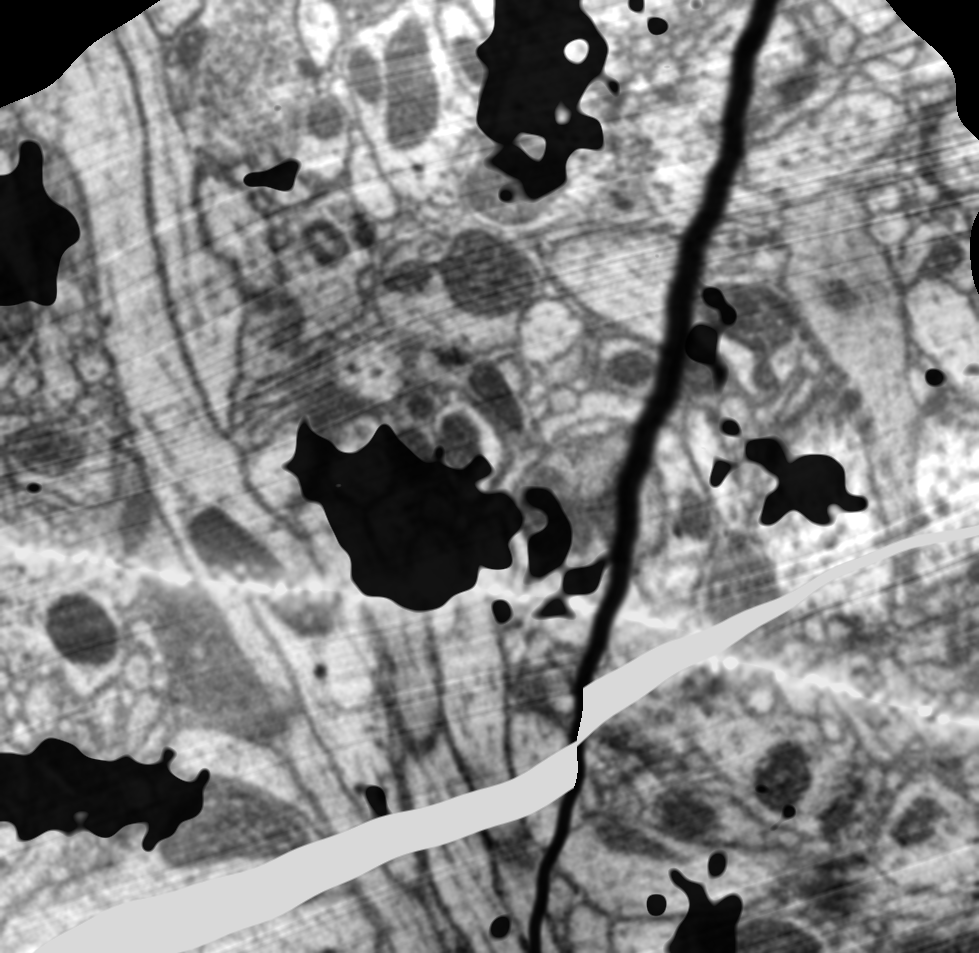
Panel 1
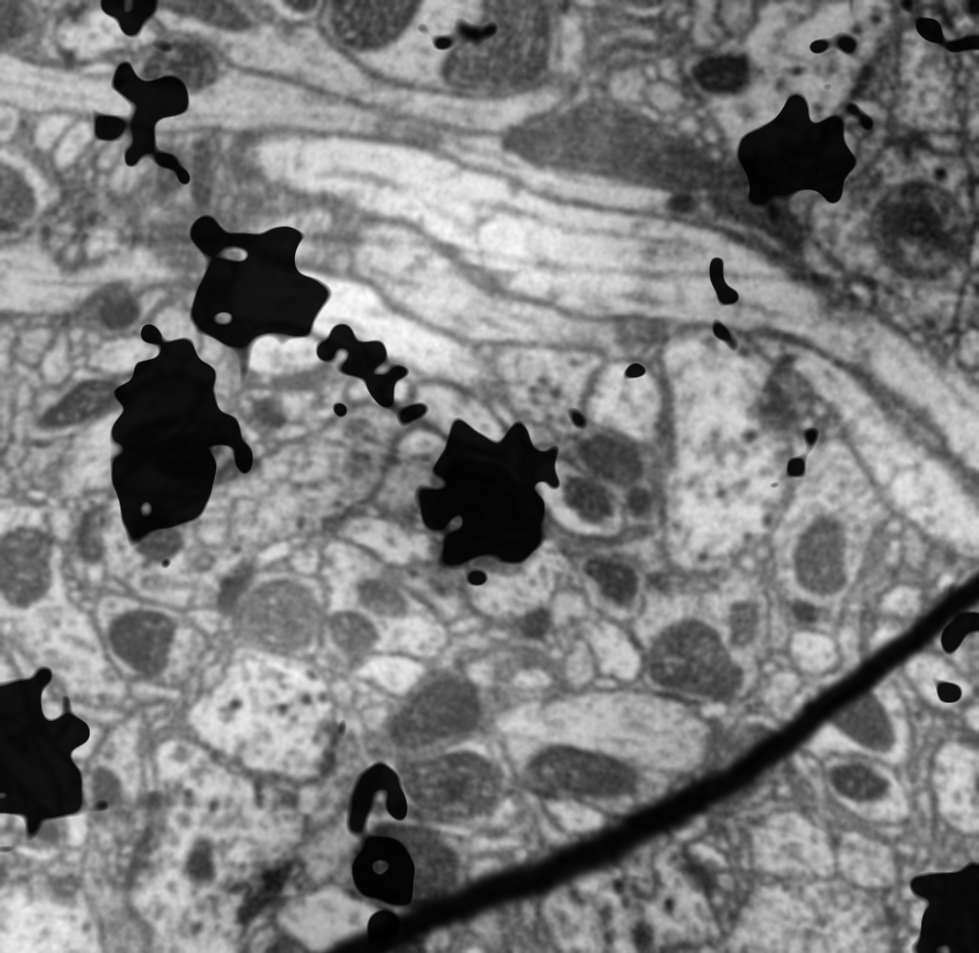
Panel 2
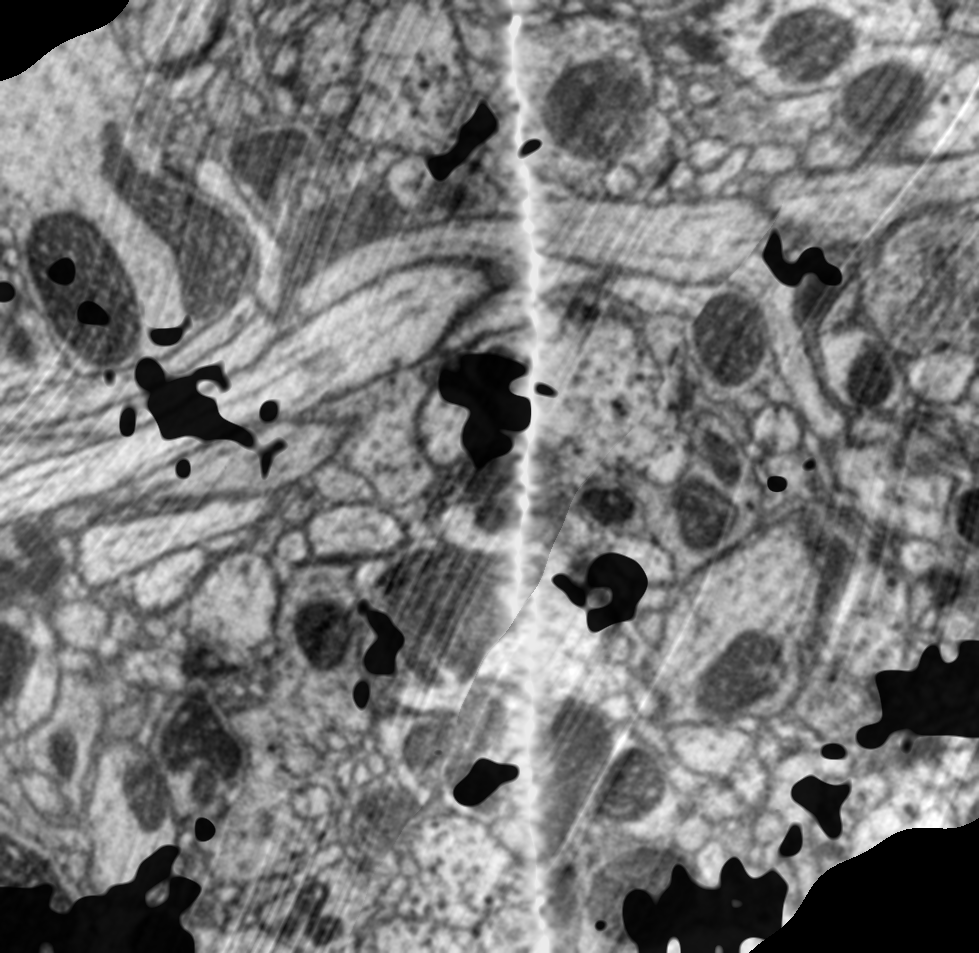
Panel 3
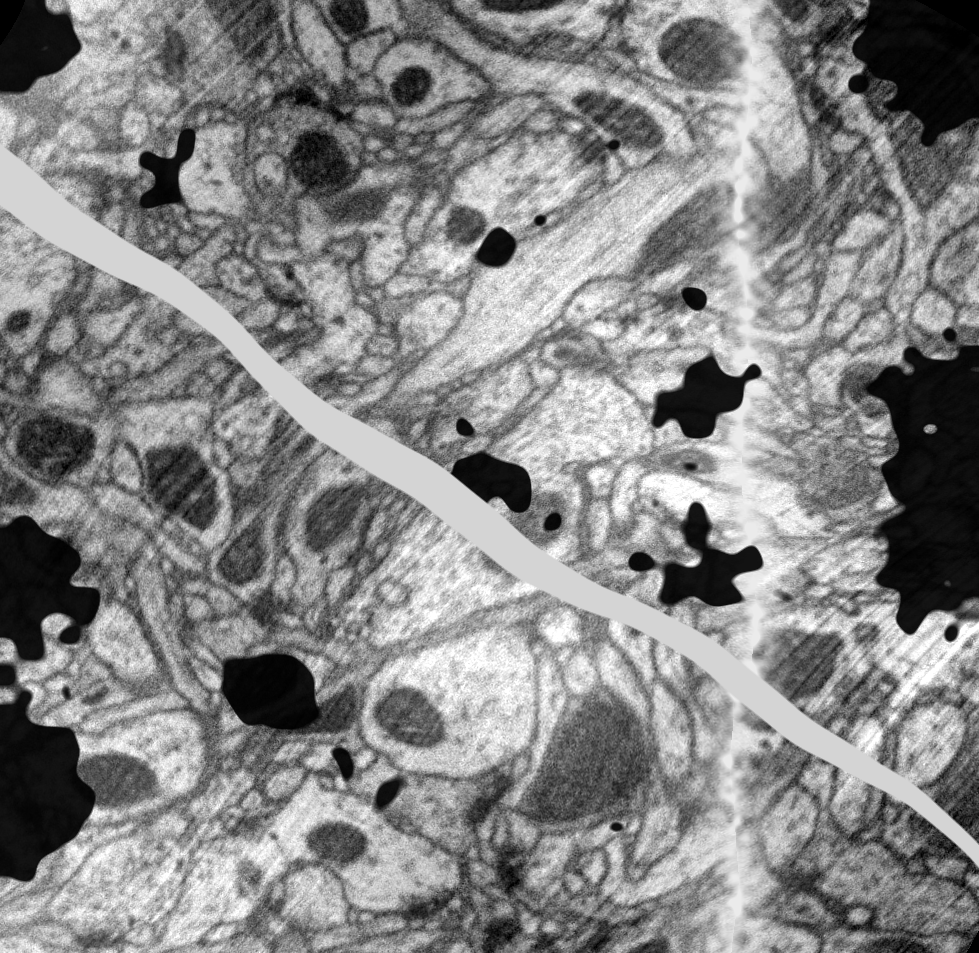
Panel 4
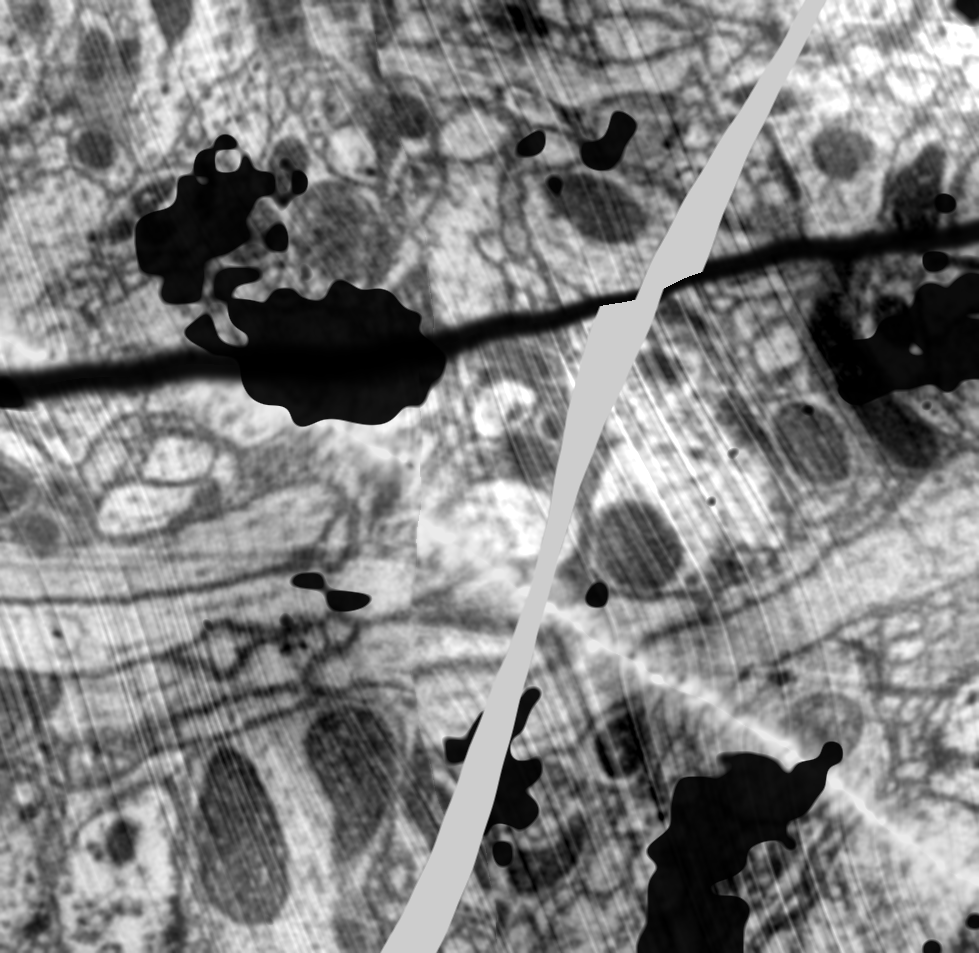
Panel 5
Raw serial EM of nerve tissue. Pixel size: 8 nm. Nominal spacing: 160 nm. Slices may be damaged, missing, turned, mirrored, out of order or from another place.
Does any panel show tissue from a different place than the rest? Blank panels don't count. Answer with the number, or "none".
4

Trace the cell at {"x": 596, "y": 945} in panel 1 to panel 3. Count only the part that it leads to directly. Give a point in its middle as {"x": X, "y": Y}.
{"x": 81, "y": 623}

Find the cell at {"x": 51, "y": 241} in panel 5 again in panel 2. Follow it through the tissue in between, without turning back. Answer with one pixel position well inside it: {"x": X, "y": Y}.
{"x": 0, "y": 557}

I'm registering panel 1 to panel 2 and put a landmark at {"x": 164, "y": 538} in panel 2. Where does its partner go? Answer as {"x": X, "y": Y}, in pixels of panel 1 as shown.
{"x": 780, "y": 752}

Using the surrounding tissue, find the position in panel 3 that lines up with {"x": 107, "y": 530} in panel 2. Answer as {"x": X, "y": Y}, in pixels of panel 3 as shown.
{"x": 203, "y": 854}

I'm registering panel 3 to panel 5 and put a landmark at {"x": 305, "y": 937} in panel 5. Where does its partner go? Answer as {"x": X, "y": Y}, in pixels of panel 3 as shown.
{"x": 78, "y": 173}

